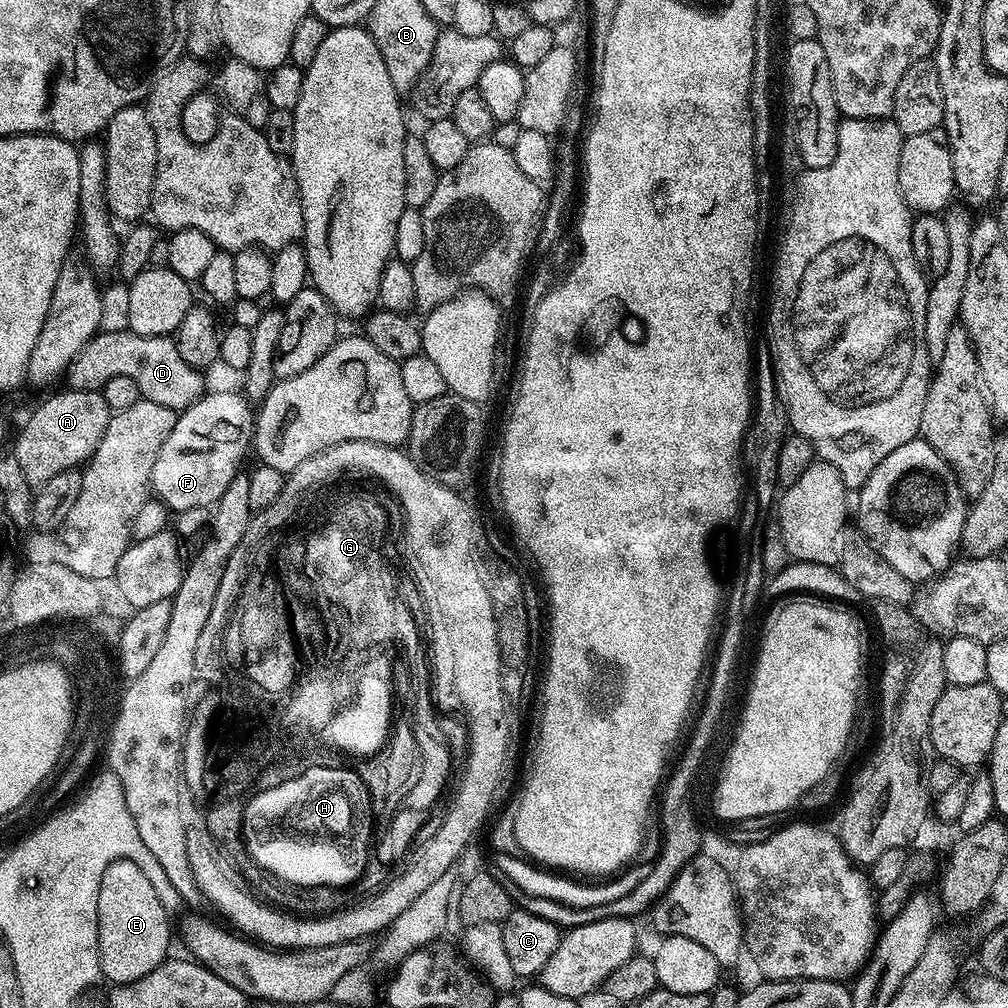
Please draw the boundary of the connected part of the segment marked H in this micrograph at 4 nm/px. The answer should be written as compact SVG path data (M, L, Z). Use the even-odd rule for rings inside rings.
M317 766L314 769L308 769L301 776L293 775L291 778L285 778L281 785L274 789L257 791L256 797L252 801L244 804L244 846L248 850L249 856L260 865L265 873L271 874L277 880L285 885L296 884L299 888L313 888L314 886L330 885L331 888L349 886L364 872L364 867L370 862L370 849L374 844L374 833L372 834L372 824L374 817L372 812L371 796L368 793L366 785L356 770L348 768L323 768Z

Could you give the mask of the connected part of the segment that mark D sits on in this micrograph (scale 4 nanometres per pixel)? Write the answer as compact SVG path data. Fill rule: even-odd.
M130 330L127 332L97 332L90 342L86 342L86 346L82 346L82 350L74 358L74 362L70 362L66 371L67 378L68 388L90 390L91 392L101 391L106 386L106 382L110 382L110 378L131 378L134 382L138 382L138 390L143 399L158 402L158 406L172 408L177 414L189 408L206 392L203 371L192 368L183 361L182 354L178 354L178 346L172 336L143 336L134 334Z

